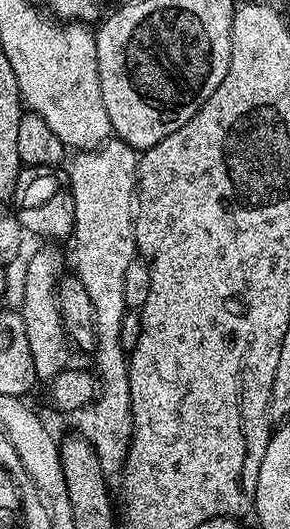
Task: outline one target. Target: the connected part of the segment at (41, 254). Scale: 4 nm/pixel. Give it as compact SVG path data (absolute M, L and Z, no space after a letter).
M39 249L27 261L27 270L23 273L23 306L21 312L25 323L25 336L29 339L29 351L33 351L35 376L40 382L54 382L59 374L68 368L67 332L63 329L61 315L57 307L55 289L59 278L65 273L65 257L55 249Z

